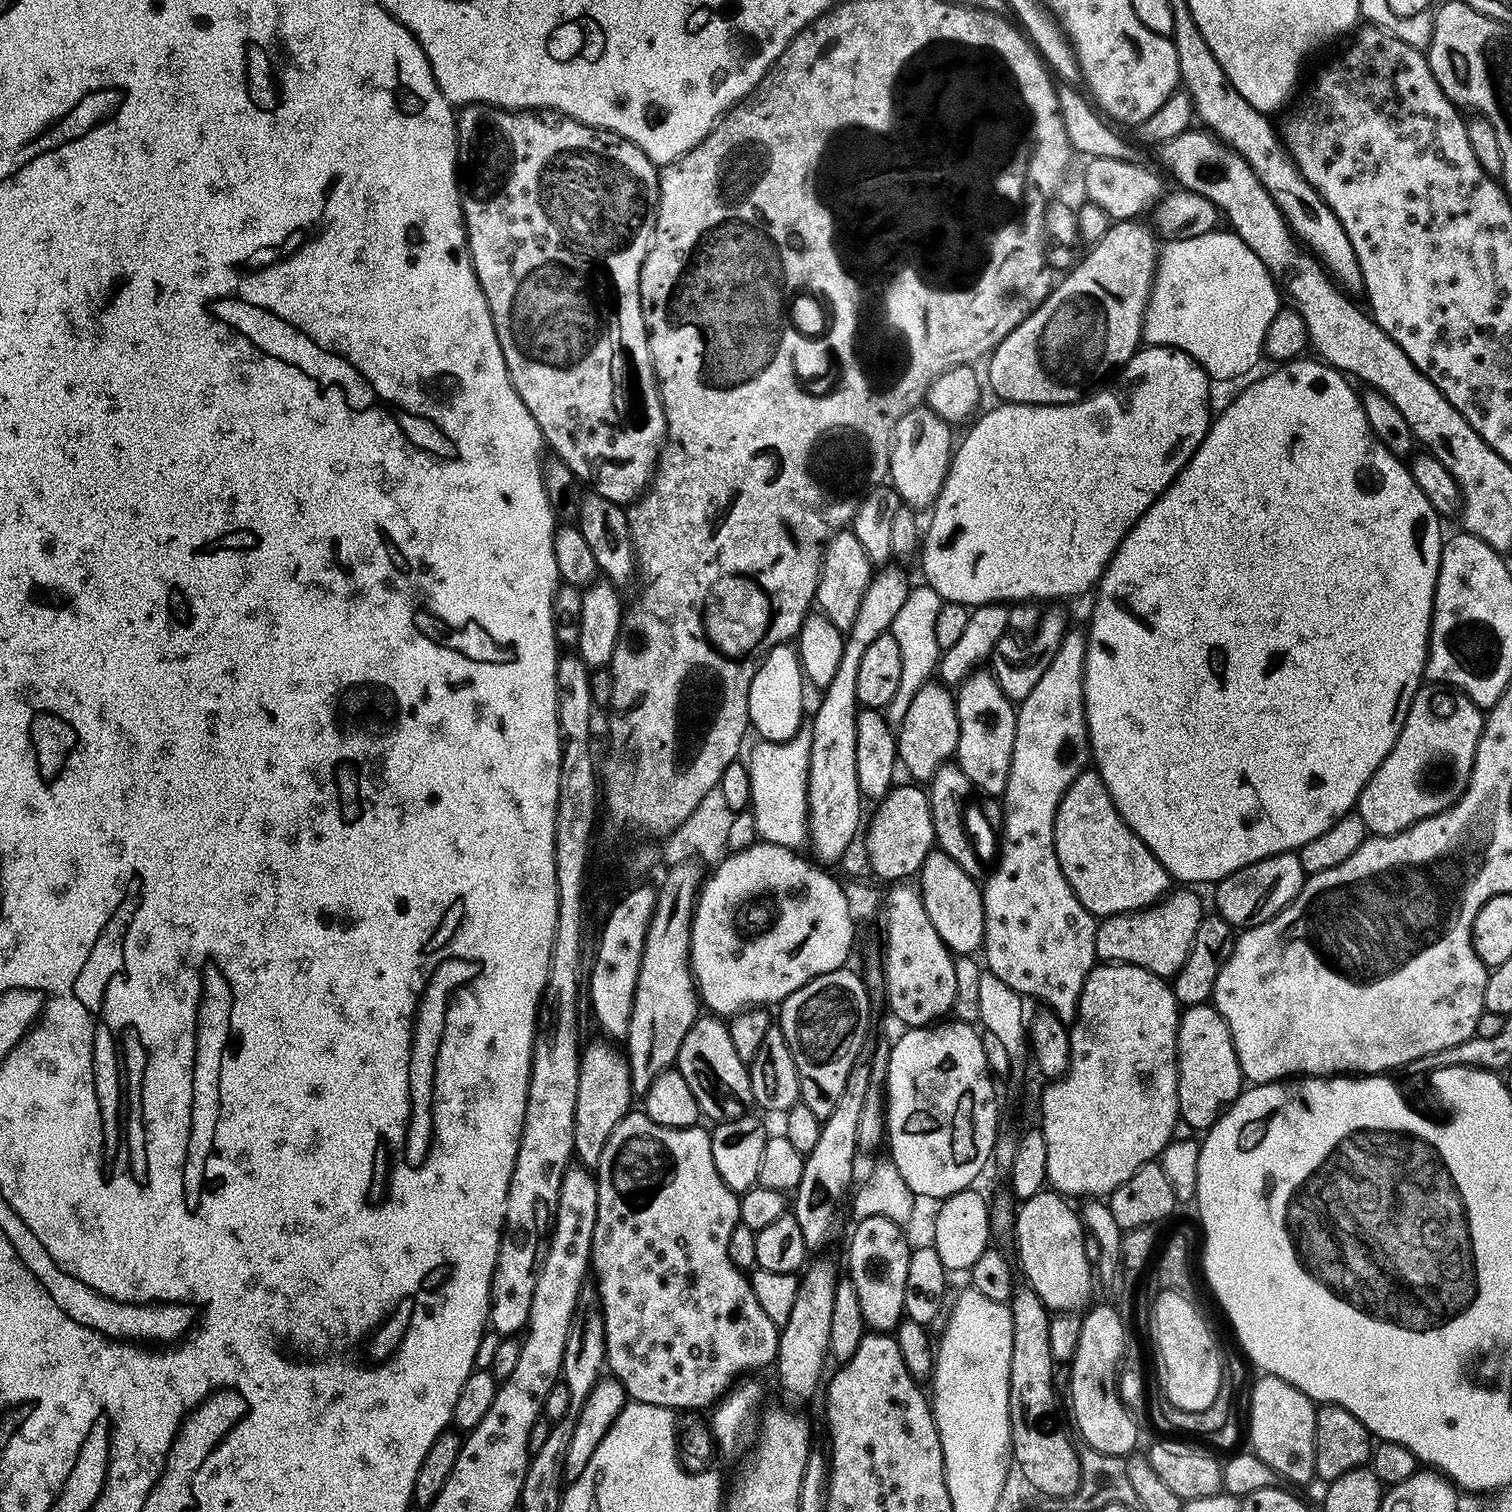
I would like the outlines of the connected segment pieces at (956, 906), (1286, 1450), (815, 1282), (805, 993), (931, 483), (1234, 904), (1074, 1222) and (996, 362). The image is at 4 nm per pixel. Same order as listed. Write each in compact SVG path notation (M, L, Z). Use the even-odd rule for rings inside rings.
M934 848L919 870L918 887L926 914L949 951L958 956L977 953L983 945L985 922L983 889L977 879L966 874L944 851Z
M1264 1374L1259 1378L1252 1388L1252 1413L1248 1416L1251 1451L1285 1481L1289 1480L1289 1485L1308 1484L1316 1476L1317 1405L1306 1393L1276 1376Z
M816 1260L803 1269L798 1294L794 1298L794 1307L790 1309L790 1318L780 1328L780 1341L776 1351L774 1369L780 1379L780 1388L788 1400L808 1400L820 1384L820 1375L824 1372L824 1359L830 1353L830 1321L834 1314L834 1290L838 1273L828 1260Z
M845 966L814 977L810 982L806 982L806 986L794 990L794 994L786 997L778 1008L780 1011L778 1026L784 1031L784 1037L792 1051L794 1066L798 1070L800 1100L821 1118L827 1117L837 1105L842 1090L846 1089L846 1078L849 1077L854 1058L857 1057L858 1050L861 1049L862 1042L870 1031L868 992L861 973L851 972L850 969L851 967Z
M926 404L918 408L912 408L895 423L895 430L892 435L890 462L888 472L891 487L896 491L901 501L914 510L929 509L935 503L937 495L944 485L948 476L948 468L951 464L951 454L954 450L954 439L952 440L953 429L951 425L938 418Z
M1279 852L1238 869L1215 885L1215 911L1233 929L1253 928L1274 918L1300 892L1306 879L1302 862L1296 852Z
M1041 1190L1023 1201L1016 1212L1014 1241L1020 1251L1020 1268L1028 1279L1027 1287L1035 1290L1045 1308L1053 1313L1083 1309L1089 1303L1092 1280L1094 1284L1094 1268L1084 1245L1086 1229L1077 1209L1075 1212L1067 1203L1071 1204L1055 1190Z
M1135 219L1112 222L1106 232L1102 234L1100 240L1088 248L1090 250L1085 254L1084 261L1081 264L1074 265L1069 270L1068 277L1061 284L1059 281L1052 291L1049 292L1047 298L1013 332L1006 334L1006 338L1002 338L1002 342L998 347L992 349L986 360L986 365L988 364L988 380L986 376L986 384L987 387L988 384L992 387L992 392L997 396L995 398L997 401L1010 404L1072 404L1083 400L1089 389L1093 387L1091 384L1099 376L1106 375L1111 368L1116 370L1127 364L1128 359L1141 347L1144 334L1144 312L1148 309L1148 295L1152 293L1152 280L1156 276L1156 261L1158 259L1158 243L1156 244L1156 238L1158 239L1158 236L1148 224L1149 229L1146 225L1138 223L1140 222L1137 222Z

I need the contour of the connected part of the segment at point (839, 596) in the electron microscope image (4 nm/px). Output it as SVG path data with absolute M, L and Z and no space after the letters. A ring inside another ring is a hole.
M841 530L833 534L824 546L824 561L820 563L820 581L816 587L814 601L819 615L835 628L852 628L854 618L858 618L862 594L866 594L866 586L872 580L873 571L872 559L868 557L866 550L862 550L862 542L858 542L858 538L851 530Z

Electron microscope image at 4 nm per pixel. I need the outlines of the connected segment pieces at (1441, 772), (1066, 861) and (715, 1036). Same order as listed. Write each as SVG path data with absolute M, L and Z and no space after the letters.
M1422 686L1416 691L1410 710L1404 719L1402 730L1382 766L1374 770L1370 782L1362 790L1358 801L1358 815L1364 819L1369 833L1377 836L1393 836L1406 830L1419 820L1445 812L1466 790L1474 766L1480 735L1484 729L1485 713L1465 692L1451 686Z
M1085 770L1078 774L1078 778L1074 778L1074 782L1066 790L1054 818L1054 846L1066 882L1070 882L1078 902L1082 902L1082 906L1086 906L1086 910L1096 918L1149 908L1156 901L1163 900L1169 891L1168 871L1164 869L1162 862L1158 862L1158 858L1154 858L1142 838L1138 838L1138 834L1134 834L1134 830L1130 830L1128 823L1118 814L1106 790L1106 782L1102 782L1100 773L1095 770Z
M715 1014L701 1015L690 1026L690 1030L686 1030L686 1038L682 1038L674 1068L690 1086L701 1117L709 1116L712 1122L737 1120L751 1109L748 1107L753 1107L748 1064L738 1058L738 1050L734 1050L727 1023Z

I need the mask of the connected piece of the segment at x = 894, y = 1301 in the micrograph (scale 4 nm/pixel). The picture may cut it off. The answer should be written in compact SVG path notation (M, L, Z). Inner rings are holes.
M867 1216L865 1220L856 1220L854 1226L856 1229L848 1240L847 1279L854 1282L854 1291L858 1293L865 1325L873 1332L891 1333L905 1319L902 1298L906 1295L906 1270L910 1266L912 1248L904 1241L905 1229L885 1216Z

